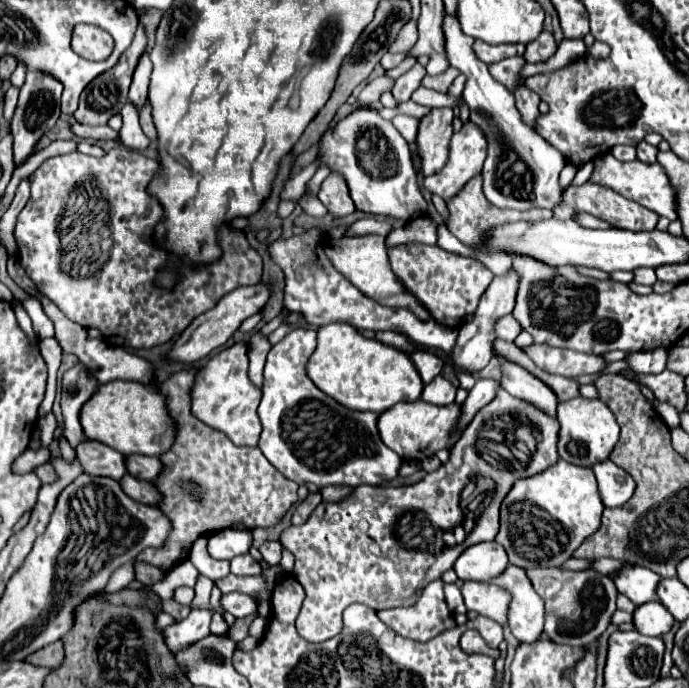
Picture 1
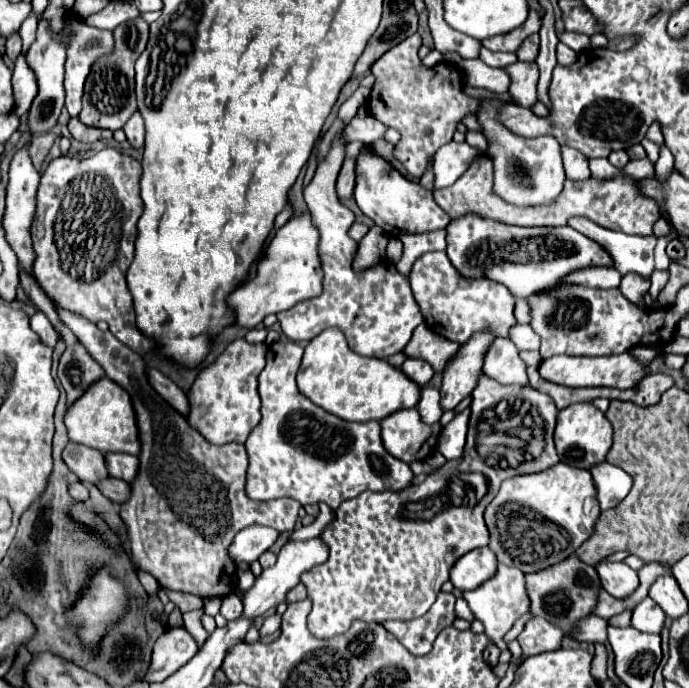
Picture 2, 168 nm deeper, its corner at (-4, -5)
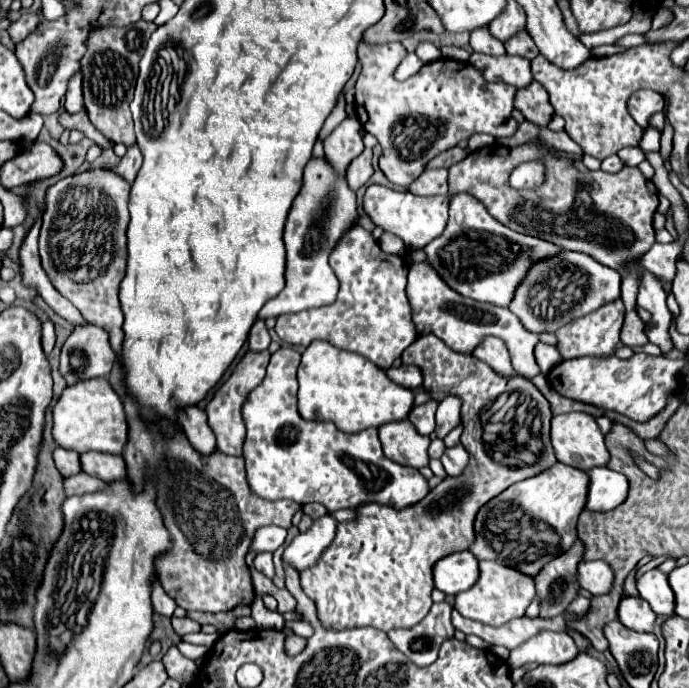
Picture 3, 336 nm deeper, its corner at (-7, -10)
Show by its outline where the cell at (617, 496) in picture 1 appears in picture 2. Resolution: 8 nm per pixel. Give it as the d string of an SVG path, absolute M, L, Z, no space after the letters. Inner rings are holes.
M598 463L590 469L594 485L596 485L596 499L600 509L616 507L632 489L632 477L616 465Z

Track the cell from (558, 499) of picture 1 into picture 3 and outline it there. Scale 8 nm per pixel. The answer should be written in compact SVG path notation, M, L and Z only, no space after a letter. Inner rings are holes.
M561 462L533 478L509 486L479 510L475 522L477 542L473 542L471 552L481 560L493 560L527 576L537 576L547 562L565 554L575 544L577 518L587 504L587 486L587 472Z

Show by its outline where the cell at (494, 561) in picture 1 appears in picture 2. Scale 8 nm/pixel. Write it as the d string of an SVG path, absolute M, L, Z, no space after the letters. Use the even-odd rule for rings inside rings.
M472 549L460 557L450 569L450 581L456 589L468 591L482 585L496 573L496 555L488 549Z

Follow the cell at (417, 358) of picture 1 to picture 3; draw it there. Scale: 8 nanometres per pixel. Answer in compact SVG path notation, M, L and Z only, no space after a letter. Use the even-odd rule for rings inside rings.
M417 366L391 368L391 370L387 372L387 376L389 376L393 382L397 382L397 384L401 384L401 386L405 386L405 388L417 388L417 386L423 384L423 374L421 374L421 370L419 370Z

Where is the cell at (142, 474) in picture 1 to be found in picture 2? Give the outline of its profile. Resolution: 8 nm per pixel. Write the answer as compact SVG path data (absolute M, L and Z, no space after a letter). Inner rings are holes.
M106 453L106 467L110 477L132 481L138 473L138 457L128 453Z

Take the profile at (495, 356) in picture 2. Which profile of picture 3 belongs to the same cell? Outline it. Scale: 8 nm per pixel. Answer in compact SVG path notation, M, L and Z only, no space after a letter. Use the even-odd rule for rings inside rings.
M485 338L485 342L481 342L481 346L477 346L477 350L473 350L473 356L479 358L481 362L489 364L497 374L503 374L507 378L515 376L509 350L499 338Z

